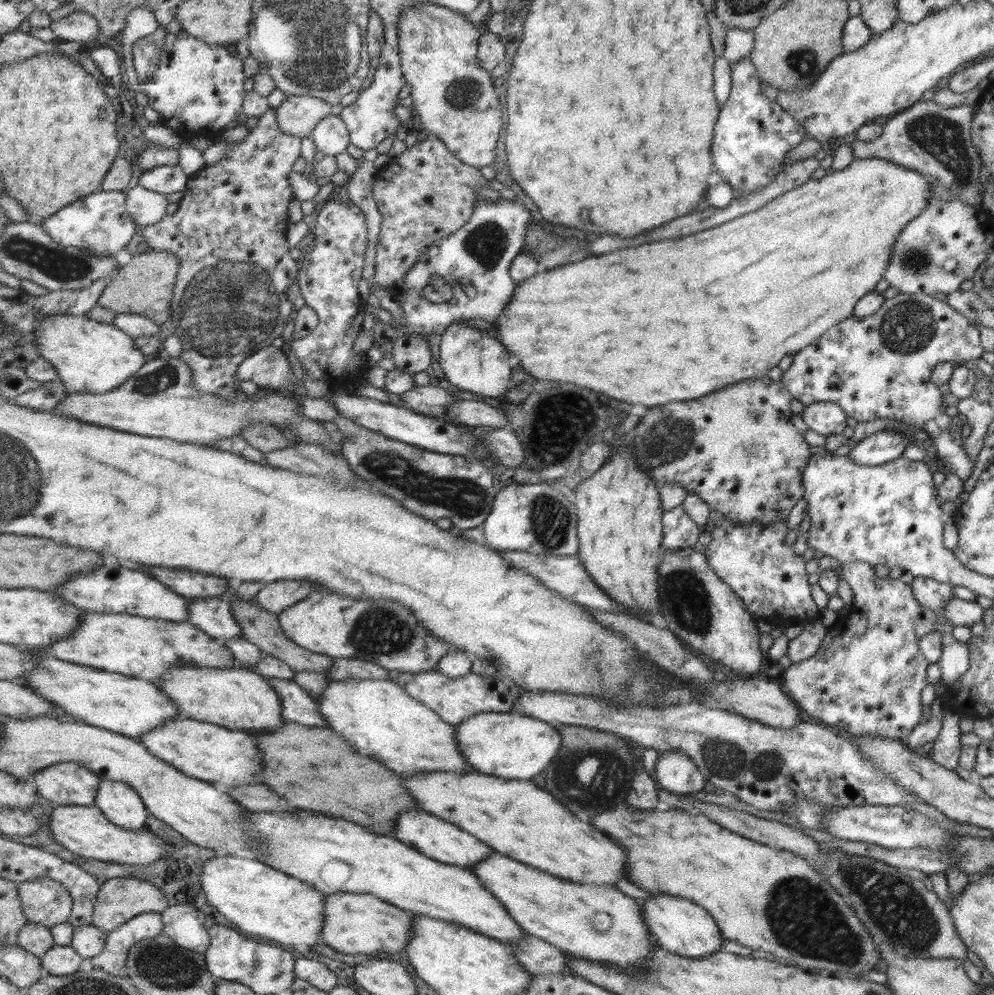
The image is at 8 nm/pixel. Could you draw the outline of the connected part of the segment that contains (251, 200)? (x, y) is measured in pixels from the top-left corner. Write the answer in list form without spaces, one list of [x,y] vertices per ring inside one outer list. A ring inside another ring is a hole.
[[[270,108],[256,122],[255,126],[250,129],[246,139],[237,143],[226,155],[212,165],[206,165],[198,170],[195,175],[190,175],[187,188],[184,190],[181,201],[179,202],[178,211],[175,214],[168,213],[163,220],[155,224],[143,227],[143,235],[149,244],[149,249],[157,251],[166,250],[173,252],[180,259],[181,268],[178,272],[178,282],[176,284],[173,304],[171,306],[172,313],[170,320],[172,321],[175,334],[183,342],[183,352],[181,360],[190,364],[191,370],[194,372],[194,386],[201,392],[210,392],[216,394],[220,398],[226,400],[236,400],[239,392],[239,367],[240,364],[257,351],[263,350],[273,344],[275,338],[279,338],[287,326],[287,322],[291,320],[291,316],[295,316],[295,300],[291,300],[291,288],[295,288],[295,283],[299,280],[299,271],[303,268],[300,258],[293,259],[289,252],[289,244],[287,243],[287,226],[289,226],[289,202],[293,196],[294,188],[289,182],[288,176],[293,172],[295,162],[302,157],[303,138],[292,136],[290,133],[283,132],[281,124],[278,121],[278,112],[275,108]]]

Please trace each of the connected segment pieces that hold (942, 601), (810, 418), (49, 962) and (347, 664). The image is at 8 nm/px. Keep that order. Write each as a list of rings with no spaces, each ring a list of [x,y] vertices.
[[[922,576],[912,577],[911,592],[919,604],[934,612],[935,618],[938,618],[940,612],[943,612],[949,599],[955,598],[952,586]]]
[[[814,402],[805,405],[800,415],[807,428],[821,436],[841,434],[846,426],[846,416],[841,407],[830,402]]]
[[[55,945],[41,957],[45,974],[52,976],[73,975],[79,972],[83,959],[72,945]]]
[[[334,658],[334,666],[330,668],[328,676],[333,681],[351,679],[389,679],[389,669],[361,659]]]

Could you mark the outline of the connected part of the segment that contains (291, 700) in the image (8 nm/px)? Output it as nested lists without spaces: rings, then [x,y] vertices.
[[[266,677],[281,696],[283,712],[287,721],[308,727],[329,727],[326,716],[320,711],[317,699],[305,692],[295,681]]]

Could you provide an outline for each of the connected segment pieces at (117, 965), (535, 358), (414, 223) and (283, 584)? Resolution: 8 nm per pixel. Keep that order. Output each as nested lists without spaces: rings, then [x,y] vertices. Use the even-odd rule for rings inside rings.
[[[145,912],[108,932],[106,948],[93,957],[94,969],[102,969],[113,976],[128,978],[127,958],[131,948],[142,940],[164,933],[161,912]]]
[[[879,157],[854,158],[845,168],[819,179],[809,178],[801,186],[767,201],[761,208],[719,226],[677,239],[665,239],[645,243],[645,246],[637,248],[615,250],[603,256],[565,264],[547,270],[535,278],[524,280],[523,284],[518,284],[518,291],[511,299],[510,306],[492,323],[496,327],[493,335],[501,340],[510,352],[518,356],[519,363],[525,370],[537,376],[539,380],[579,384],[583,388],[603,392],[615,400],[629,404],[661,406],[671,400],[695,400],[723,386],[766,375],[770,368],[777,366],[783,356],[789,353],[795,356],[799,349],[813,344],[828,328],[834,327],[851,315],[855,303],[865,293],[873,291],[885,272],[896,236],[899,236],[903,227],[932,201],[928,181],[929,178],[918,172]]]
[[[430,135],[424,141],[405,149],[400,155],[391,157],[385,169],[377,171],[374,186],[374,197],[383,215],[381,234],[376,249],[374,287],[383,289],[385,293],[392,296],[401,280],[406,278],[410,268],[414,267],[423,255],[426,255],[430,244],[446,239],[470,222],[474,208],[481,200],[477,194],[477,188],[486,186],[485,184],[487,180],[479,168],[465,164],[459,157],[455,157],[447,145],[436,136]]]
[[[281,580],[263,585],[256,599],[267,612],[278,616],[283,610],[305,600],[316,589],[309,581]]]

